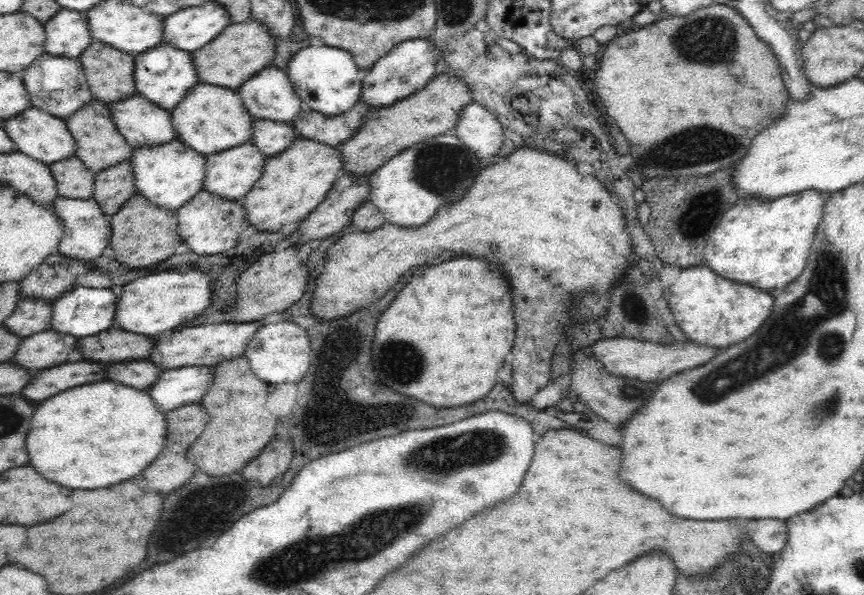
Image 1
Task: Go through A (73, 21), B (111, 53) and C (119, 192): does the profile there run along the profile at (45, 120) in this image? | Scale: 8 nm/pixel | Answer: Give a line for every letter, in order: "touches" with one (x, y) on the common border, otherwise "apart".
A: apart
B: apart
C: apart

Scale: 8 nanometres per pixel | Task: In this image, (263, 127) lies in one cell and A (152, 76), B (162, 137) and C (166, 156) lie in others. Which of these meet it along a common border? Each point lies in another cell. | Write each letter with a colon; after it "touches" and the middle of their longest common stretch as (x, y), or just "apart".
A: apart
B: apart
C: apart

